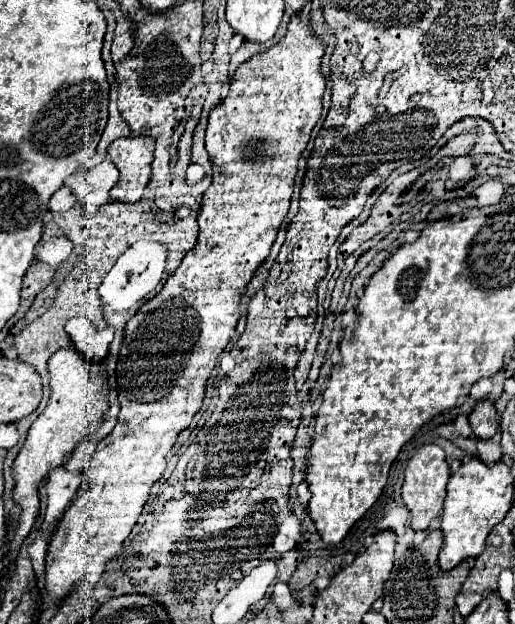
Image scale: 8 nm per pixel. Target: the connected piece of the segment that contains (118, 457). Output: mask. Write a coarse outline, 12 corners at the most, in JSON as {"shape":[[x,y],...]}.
{"shape":[[293,17],[209,113],[199,239],[125,327],[115,429],[49,541],[103,575],[235,333],[321,115]]}

